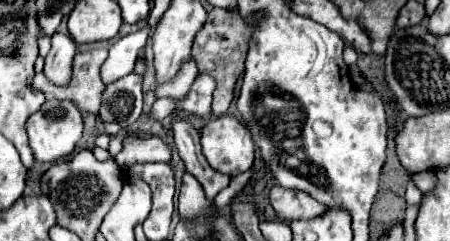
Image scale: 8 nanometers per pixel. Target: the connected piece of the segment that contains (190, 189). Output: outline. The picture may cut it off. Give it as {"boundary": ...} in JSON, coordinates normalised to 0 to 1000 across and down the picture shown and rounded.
{"boundary":[[[427,722],[404,730],[404,772],[400,772],[400,813],[396,813],[396,871],[404,905],[440,905],[462,880],[467,846],[453,822],[449,780],[440,772],[440,747]]]}

